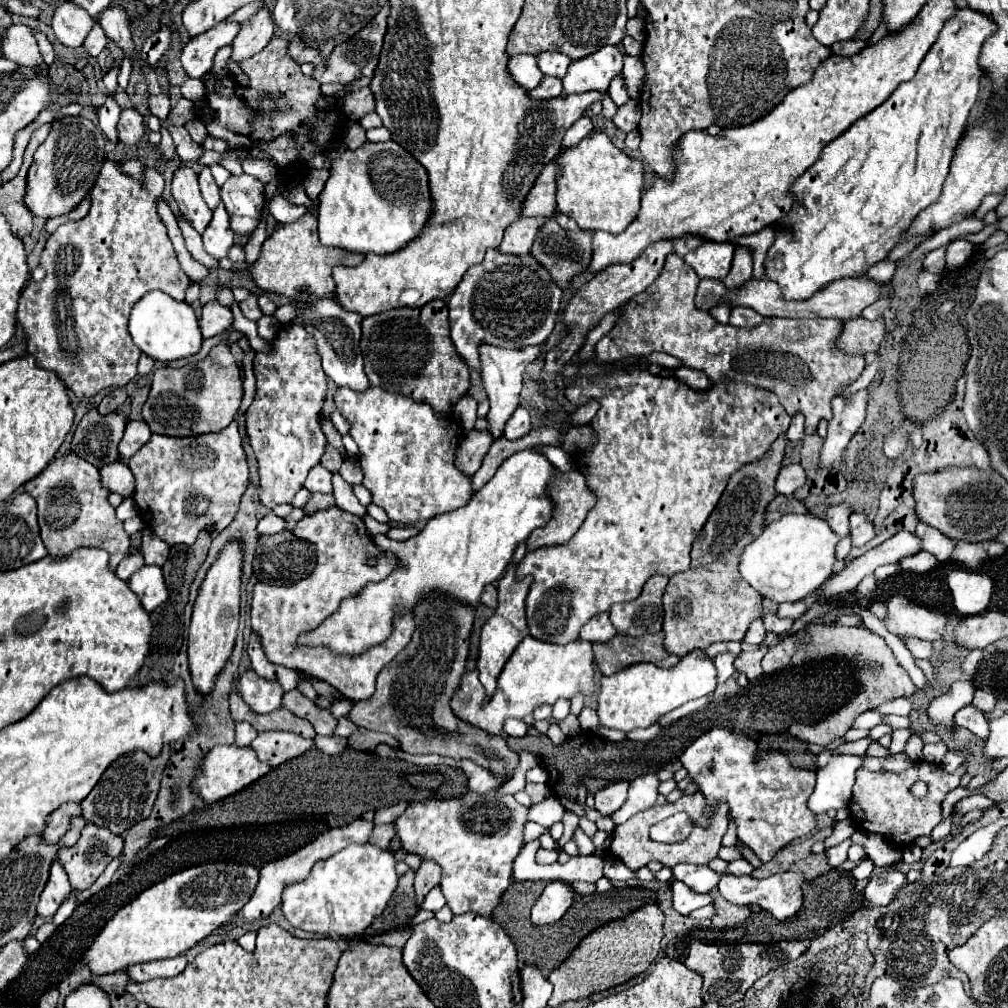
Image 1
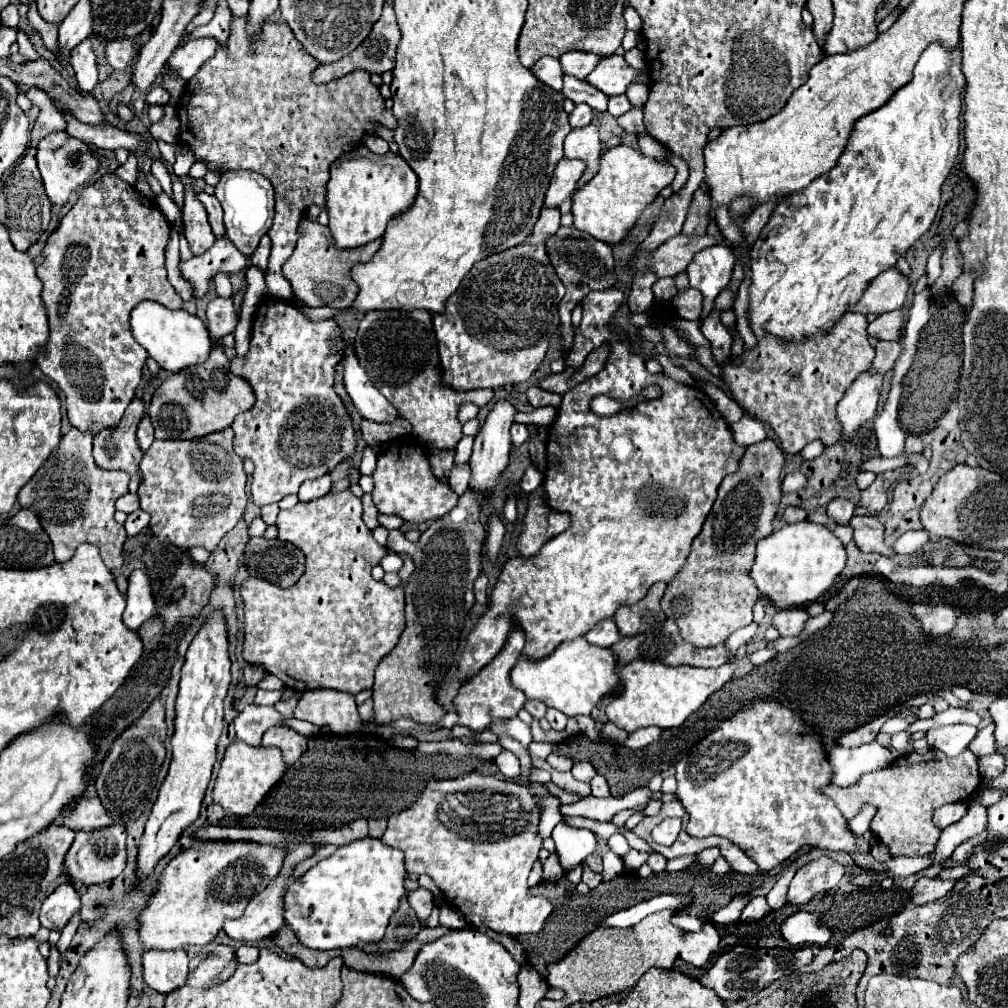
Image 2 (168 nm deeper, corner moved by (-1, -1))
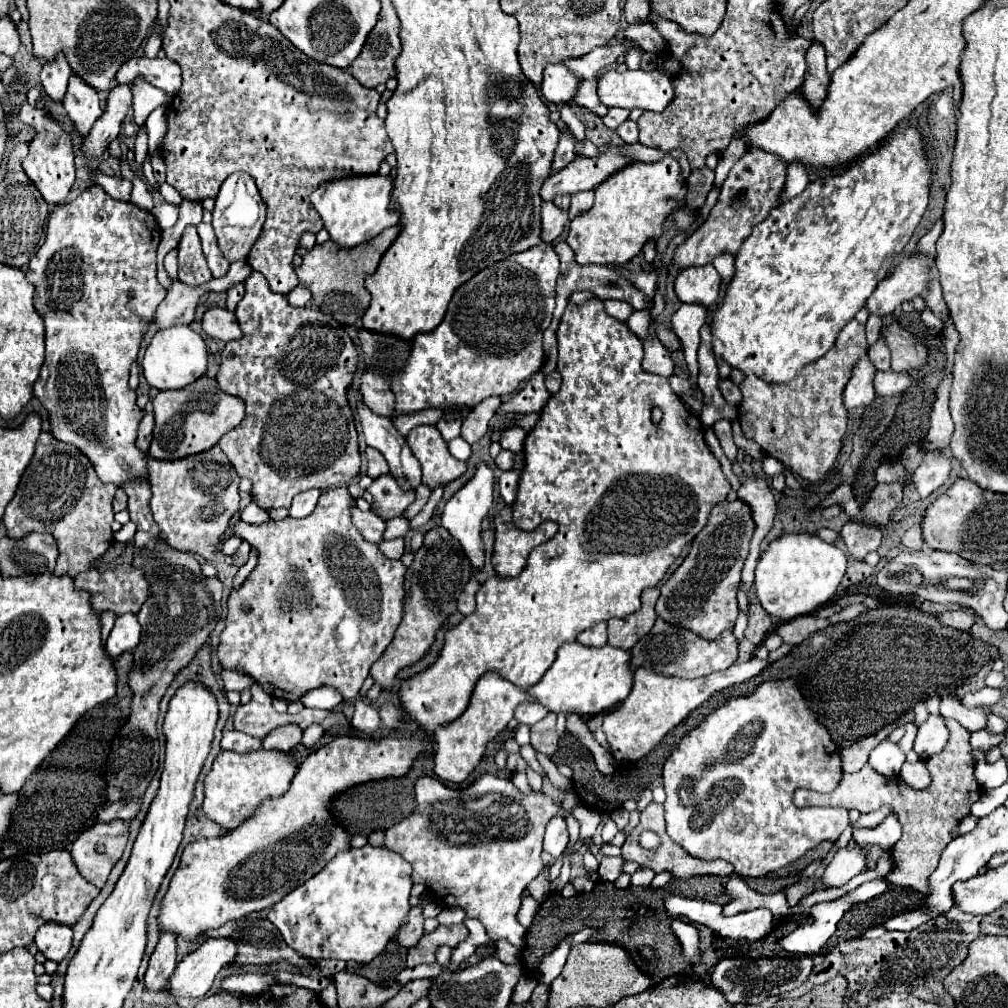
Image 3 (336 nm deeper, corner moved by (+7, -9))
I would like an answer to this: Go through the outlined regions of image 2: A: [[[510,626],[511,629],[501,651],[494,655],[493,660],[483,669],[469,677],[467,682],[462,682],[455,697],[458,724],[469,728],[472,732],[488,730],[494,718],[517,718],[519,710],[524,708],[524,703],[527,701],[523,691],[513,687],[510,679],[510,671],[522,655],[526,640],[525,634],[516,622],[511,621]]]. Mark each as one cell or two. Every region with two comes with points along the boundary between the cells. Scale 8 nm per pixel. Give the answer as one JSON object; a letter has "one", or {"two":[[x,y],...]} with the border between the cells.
{"A":"one"}

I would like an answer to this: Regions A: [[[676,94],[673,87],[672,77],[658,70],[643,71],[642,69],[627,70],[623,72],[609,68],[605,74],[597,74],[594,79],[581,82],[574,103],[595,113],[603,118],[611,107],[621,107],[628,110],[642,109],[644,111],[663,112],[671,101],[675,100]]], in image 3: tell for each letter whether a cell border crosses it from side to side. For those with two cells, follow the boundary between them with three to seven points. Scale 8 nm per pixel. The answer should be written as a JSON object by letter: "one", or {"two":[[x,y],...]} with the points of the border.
{"A":{"two":[[601,74],[597,81],[597,93],[600,100],[608,108]]}}

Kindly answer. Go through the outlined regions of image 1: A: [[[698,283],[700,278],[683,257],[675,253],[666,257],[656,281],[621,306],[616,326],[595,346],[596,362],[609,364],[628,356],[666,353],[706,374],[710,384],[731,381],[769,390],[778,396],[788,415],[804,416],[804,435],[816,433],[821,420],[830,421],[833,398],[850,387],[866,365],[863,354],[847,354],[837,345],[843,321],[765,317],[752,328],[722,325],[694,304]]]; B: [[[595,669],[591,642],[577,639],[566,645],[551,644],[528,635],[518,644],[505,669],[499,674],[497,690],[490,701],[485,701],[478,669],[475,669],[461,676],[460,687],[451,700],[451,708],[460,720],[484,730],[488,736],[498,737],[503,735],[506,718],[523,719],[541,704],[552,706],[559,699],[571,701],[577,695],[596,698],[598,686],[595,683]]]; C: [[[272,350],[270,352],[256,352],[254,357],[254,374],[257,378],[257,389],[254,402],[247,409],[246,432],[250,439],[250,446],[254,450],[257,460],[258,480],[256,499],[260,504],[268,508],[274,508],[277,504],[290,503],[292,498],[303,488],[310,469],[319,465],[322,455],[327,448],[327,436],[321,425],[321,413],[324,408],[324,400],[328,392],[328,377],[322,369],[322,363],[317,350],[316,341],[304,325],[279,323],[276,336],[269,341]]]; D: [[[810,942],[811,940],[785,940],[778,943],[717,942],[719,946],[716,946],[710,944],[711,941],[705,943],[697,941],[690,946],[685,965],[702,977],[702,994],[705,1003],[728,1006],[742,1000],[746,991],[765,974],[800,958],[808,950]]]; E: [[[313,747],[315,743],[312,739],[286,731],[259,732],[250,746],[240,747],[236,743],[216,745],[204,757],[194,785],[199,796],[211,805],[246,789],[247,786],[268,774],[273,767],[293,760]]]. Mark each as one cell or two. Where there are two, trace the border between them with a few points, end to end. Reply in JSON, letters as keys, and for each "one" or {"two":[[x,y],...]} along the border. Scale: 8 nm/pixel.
{"A":"one","B":"one","C":"one","D":"one","E":{"two":[[250,745],[255,754],[272,767]]}}

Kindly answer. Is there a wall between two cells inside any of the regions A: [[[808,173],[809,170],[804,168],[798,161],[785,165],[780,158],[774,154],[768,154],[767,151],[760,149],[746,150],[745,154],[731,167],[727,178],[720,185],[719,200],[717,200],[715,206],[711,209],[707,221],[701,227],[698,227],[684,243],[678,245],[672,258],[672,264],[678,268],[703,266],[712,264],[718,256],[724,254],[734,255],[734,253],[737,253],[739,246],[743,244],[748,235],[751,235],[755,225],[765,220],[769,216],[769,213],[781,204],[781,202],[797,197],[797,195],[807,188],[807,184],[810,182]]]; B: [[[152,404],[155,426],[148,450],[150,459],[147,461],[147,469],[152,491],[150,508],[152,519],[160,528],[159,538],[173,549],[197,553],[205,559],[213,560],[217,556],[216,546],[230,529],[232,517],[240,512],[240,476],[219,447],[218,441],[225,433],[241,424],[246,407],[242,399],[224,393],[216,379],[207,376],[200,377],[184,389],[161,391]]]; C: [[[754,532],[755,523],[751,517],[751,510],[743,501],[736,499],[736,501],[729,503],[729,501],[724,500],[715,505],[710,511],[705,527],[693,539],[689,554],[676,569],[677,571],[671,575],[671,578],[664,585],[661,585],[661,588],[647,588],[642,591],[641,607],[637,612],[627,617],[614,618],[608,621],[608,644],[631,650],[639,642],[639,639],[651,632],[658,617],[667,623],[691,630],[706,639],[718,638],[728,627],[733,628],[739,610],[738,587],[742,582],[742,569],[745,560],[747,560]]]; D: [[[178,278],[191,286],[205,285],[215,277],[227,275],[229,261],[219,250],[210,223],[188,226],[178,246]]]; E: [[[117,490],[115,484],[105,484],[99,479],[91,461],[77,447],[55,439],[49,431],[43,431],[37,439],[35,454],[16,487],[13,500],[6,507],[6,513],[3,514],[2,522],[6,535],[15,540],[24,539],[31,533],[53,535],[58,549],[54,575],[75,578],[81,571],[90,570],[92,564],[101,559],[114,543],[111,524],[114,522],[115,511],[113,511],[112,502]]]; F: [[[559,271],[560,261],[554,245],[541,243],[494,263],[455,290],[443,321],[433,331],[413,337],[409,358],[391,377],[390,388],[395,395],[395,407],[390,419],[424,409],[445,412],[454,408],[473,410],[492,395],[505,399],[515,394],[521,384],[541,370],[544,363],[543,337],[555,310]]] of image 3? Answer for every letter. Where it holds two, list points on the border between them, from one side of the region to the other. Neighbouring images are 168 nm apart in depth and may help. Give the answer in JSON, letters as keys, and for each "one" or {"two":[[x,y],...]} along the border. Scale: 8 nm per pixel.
{"A":{"two":[[787,165],[784,187],[781,193],[782,201]]},"B":{"two":[[218,444],[214,444],[202,452],[177,459],[150,458]]},"C":{"two":[[660,588],[655,603],[655,612],[658,616]]},"D":{"two":[[196,226],[195,230],[199,237],[204,259],[213,277]]},"E":"one","F":"one"}

